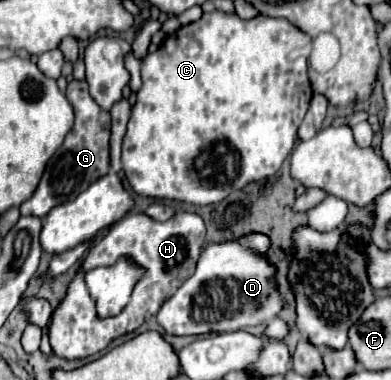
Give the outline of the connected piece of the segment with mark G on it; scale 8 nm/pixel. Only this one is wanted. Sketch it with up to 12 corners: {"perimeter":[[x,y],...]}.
{"perimeter":[[68,83],[76,123],[22,215],[44,217],[110,169],[110,113]]}

